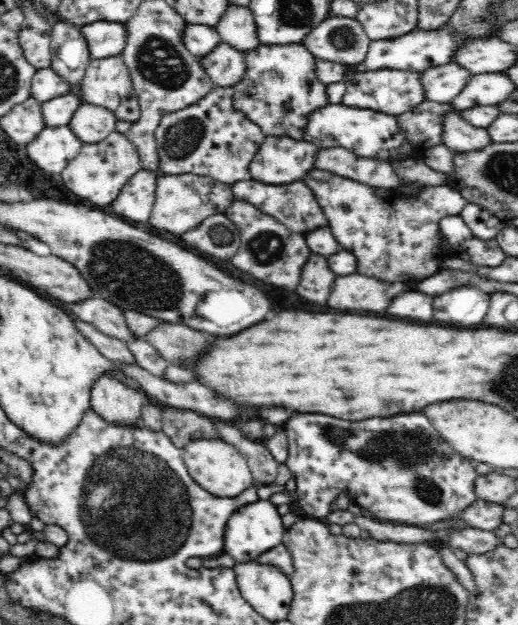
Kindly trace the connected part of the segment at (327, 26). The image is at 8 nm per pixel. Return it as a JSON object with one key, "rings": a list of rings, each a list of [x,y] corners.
{"rings":[[[329,16],[312,28],[300,43],[317,59],[352,66],[366,58],[370,42],[362,23],[356,18]]]}

